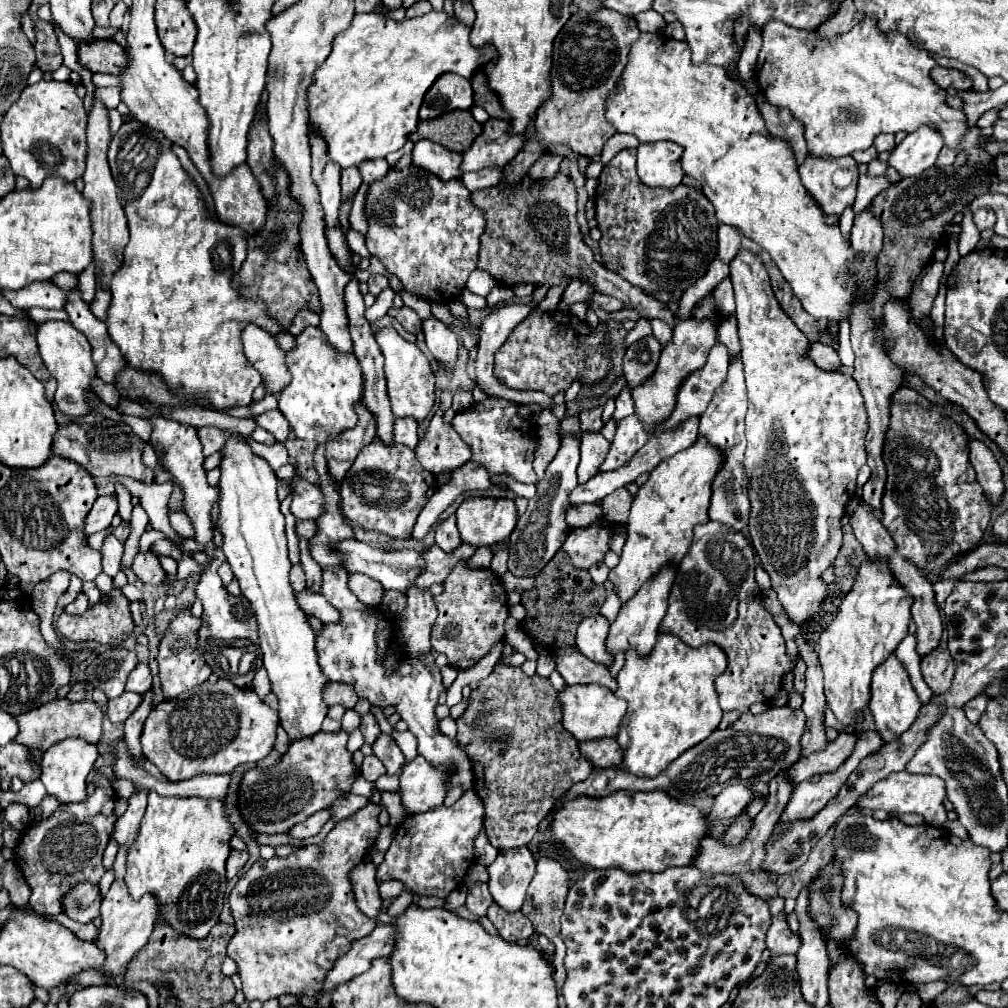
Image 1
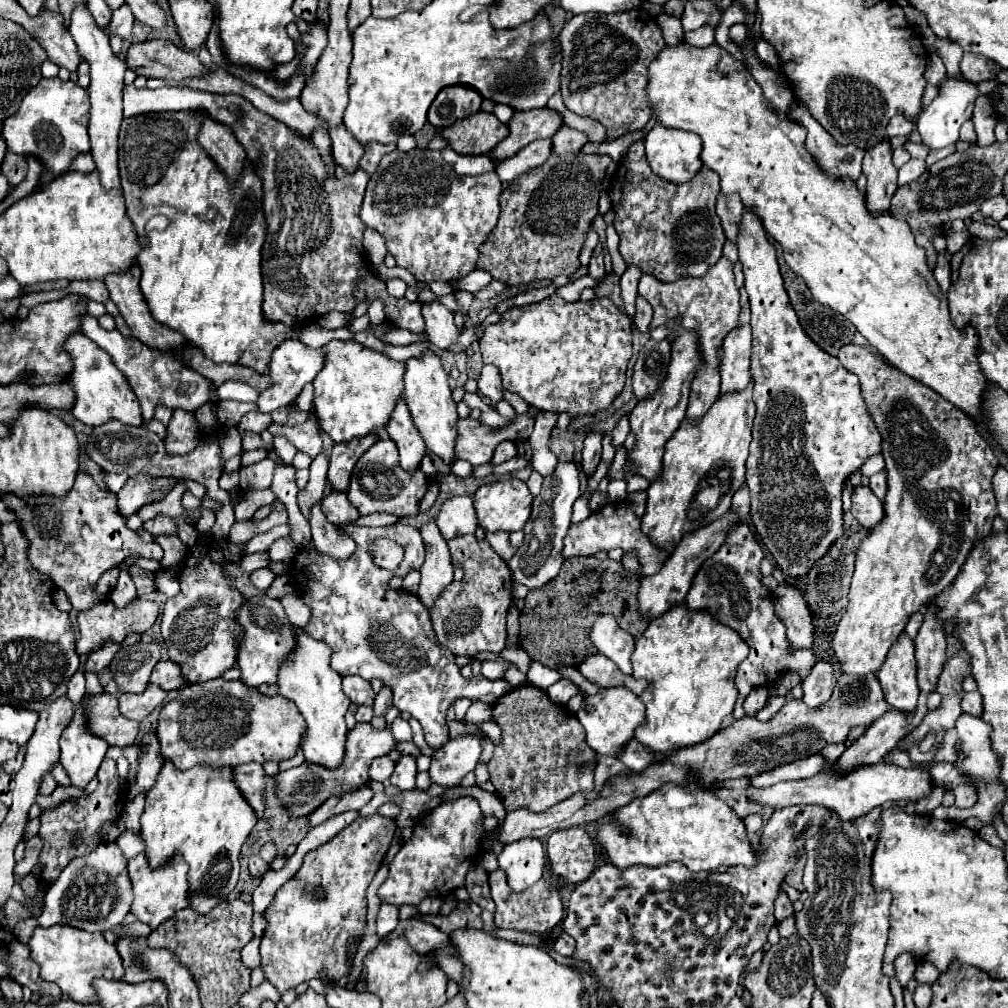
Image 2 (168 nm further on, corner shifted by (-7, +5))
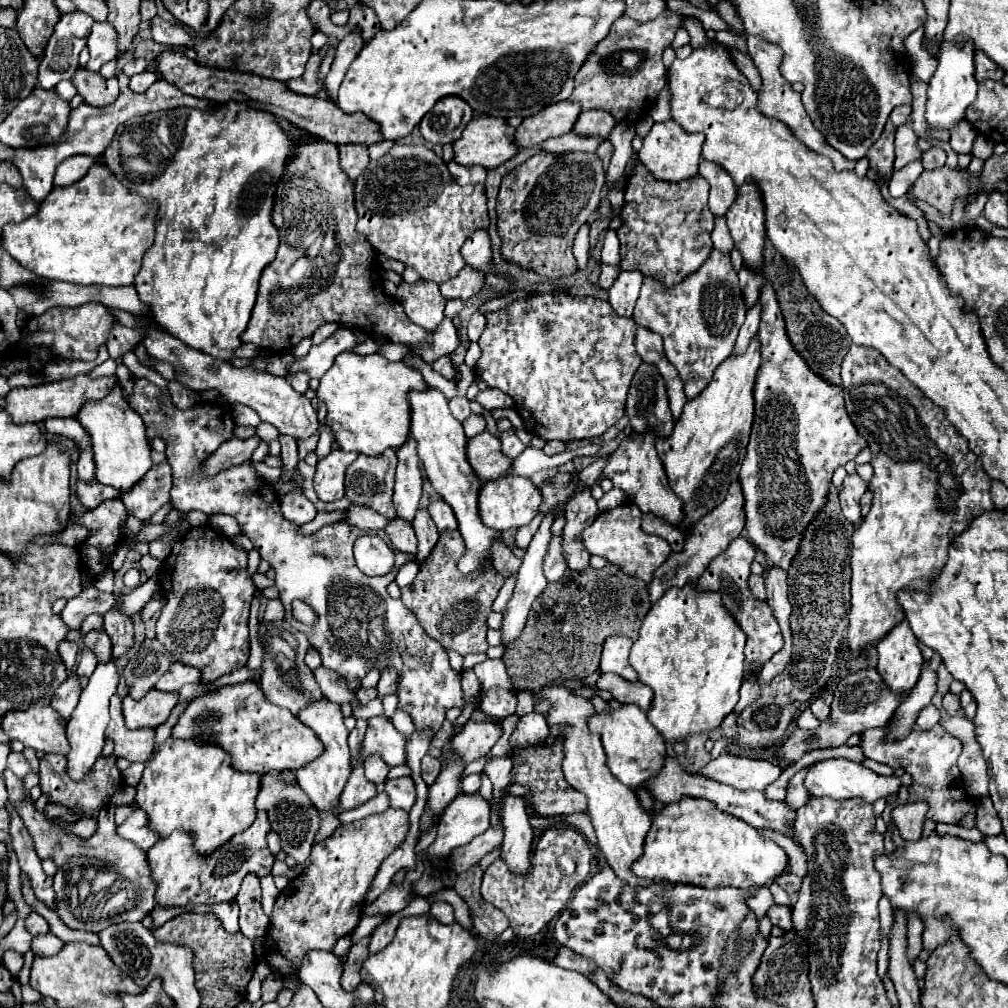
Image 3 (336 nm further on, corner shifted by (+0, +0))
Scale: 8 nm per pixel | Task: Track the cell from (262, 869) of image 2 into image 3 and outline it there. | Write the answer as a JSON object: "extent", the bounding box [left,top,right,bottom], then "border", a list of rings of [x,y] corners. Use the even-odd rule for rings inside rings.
{"extent":[236,874,268,942],"border":[[[246,874],[236,902],[240,906],[240,932],[256,942],[268,930],[268,916],[260,906],[260,878],[256,874]]]}

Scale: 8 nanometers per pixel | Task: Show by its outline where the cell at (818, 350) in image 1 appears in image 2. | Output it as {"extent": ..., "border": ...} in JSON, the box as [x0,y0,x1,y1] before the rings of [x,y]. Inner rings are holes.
{"extent":[833,345,999,677],"border":[[[845,345],[837,359],[849,373],[859,377],[861,397],[883,439],[881,453],[885,457],[887,473],[887,495],[883,501],[885,519],[869,531],[857,549],[849,605],[833,633],[833,651],[843,673],[865,677],[867,673],[879,671],[891,645],[903,633],[909,617],[921,611],[927,599],[939,595],[955,579],[971,551],[973,541],[991,533],[991,525],[997,515],[991,479],[999,467],[999,459],[991,451],[989,443],[983,441],[983,437],[975,431],[973,421],[963,411],[953,407],[933,389],[885,363],[885,359],[881,359],[877,353],[871,353],[859,345]],[[967,481],[981,483],[981,493],[977,497],[965,493],[963,483]]]}

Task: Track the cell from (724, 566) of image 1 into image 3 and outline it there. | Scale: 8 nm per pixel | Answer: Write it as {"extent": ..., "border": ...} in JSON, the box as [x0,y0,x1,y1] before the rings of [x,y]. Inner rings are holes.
{"extent":[696,538,782,672],"border":[[[736,538],[730,542],[730,546],[716,556],[706,572],[700,576],[696,590],[698,592],[720,592],[724,608],[730,612],[730,616],[738,622],[738,626],[744,630],[748,636],[746,648],[744,648],[744,672],[752,672],[756,666],[764,666],[780,648],[782,648],[782,634],[778,628],[778,622],[772,616],[772,610],[766,606],[764,600],[758,600],[752,596],[750,586],[748,586],[748,576],[750,576],[750,564],[754,562],[756,550],[746,538]]]}

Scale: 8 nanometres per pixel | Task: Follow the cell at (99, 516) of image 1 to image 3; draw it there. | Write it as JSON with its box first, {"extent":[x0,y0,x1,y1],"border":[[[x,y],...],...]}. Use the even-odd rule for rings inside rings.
{"extent":[120,462,172,520],"border":[[[168,462],[154,464],[132,490],[120,494],[126,512],[138,520],[148,520],[158,508],[170,502],[172,470]]]}

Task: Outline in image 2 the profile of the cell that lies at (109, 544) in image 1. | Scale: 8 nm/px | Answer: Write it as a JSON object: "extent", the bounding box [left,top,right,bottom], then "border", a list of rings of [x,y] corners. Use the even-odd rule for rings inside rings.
{"extent":[109,569,137,607],"border":[[[121,569],[119,583],[117,583],[117,587],[111,591],[109,599],[111,599],[111,603],[113,603],[115,607],[125,607],[125,605],[129,605],[135,597],[137,597],[137,593],[135,593],[135,583],[133,583],[133,579],[129,577],[129,571],[127,571],[127,569]]]}

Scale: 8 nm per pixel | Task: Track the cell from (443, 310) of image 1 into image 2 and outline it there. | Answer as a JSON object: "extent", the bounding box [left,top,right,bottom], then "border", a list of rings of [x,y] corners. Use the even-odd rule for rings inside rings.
{"extent":[478,295,633,419],"border":[[[553,295],[539,303],[511,307],[501,315],[499,323],[487,327],[478,342],[483,363],[491,363],[499,369],[507,391],[521,395],[527,405],[539,411],[569,413],[573,419],[579,415],[595,415],[611,407],[625,387],[625,371],[633,355],[631,317],[607,297],[595,297],[589,303],[567,303],[559,295]]]}

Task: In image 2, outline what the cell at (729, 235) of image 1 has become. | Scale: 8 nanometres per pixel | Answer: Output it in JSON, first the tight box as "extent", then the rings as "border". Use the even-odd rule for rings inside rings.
{"extent":[717,193,743,241],"border":[[[719,193],[719,197],[717,197],[717,215],[721,217],[725,237],[735,241],[739,221],[741,221],[741,215],[743,215],[743,203],[739,201],[739,197],[727,197],[727,195]]]}

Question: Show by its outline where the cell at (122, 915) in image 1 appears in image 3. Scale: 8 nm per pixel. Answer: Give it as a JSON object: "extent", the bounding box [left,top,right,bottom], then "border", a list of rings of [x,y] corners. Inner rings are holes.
{"extent":[146,812,274,908],"border":[[[258,812],[254,824],[248,830],[240,832],[230,842],[226,842],[220,850],[216,850],[216,854],[212,854],[208,862],[200,862],[200,858],[192,854],[192,840],[188,838],[188,834],[170,834],[168,838],[164,838],[164,842],[156,842],[156,846],[152,846],[146,854],[150,876],[158,886],[154,896],[156,906],[184,908],[188,904],[210,906],[210,904],[222,904],[234,900],[244,874],[254,872],[256,876],[262,878],[272,868],[274,856],[266,846],[268,830],[270,830],[268,816],[264,812]]]}

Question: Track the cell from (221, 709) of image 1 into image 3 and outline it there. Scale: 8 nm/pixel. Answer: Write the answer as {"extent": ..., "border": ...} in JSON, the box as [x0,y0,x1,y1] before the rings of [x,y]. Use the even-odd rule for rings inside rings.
{"extent":[172,682,324,774],"border":[[[254,682],[222,686],[210,694],[196,696],[180,714],[176,726],[172,728],[172,738],[216,744],[230,754],[234,770],[258,774],[272,770],[280,772],[286,768],[298,770],[324,750],[308,726],[304,726],[290,710],[270,704],[264,694],[260,694],[260,686]]]}

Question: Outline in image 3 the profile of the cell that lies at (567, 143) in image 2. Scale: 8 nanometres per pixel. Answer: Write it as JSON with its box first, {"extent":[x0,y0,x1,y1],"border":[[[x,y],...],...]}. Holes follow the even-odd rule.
{"extent":[572,110,616,138],"border":[[[588,110],[582,112],[572,128],[574,134],[578,136],[596,136],[596,138],[606,138],[612,128],[616,126],[616,120],[604,112],[604,110]]]}

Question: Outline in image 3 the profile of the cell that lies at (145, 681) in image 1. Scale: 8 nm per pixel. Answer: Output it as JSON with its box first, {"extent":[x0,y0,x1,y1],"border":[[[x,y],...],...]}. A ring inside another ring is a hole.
{"extent":[154,662,200,692],"border":[[[174,662],[170,670],[156,682],[154,688],[162,692],[178,692],[184,684],[190,684],[190,682],[200,682],[200,672],[194,666]]]}

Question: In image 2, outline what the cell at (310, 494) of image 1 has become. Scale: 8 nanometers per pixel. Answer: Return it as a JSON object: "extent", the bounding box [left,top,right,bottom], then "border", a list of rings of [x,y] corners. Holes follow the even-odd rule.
{"extent":[321,491,361,525],"border":[[[333,491],[329,497],[321,499],[321,505],[323,505],[325,517],[333,525],[347,525],[347,523],[353,523],[353,521],[357,521],[361,517],[359,511],[349,503],[345,493]]]}

